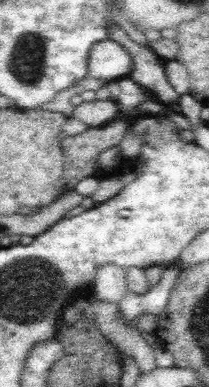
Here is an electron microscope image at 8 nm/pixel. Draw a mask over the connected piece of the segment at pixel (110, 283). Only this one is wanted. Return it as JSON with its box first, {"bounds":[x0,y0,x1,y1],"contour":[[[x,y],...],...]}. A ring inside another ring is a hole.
{"bounds":[95,263,128,302],"contour":[[[110,263],[100,265],[97,268],[95,278],[95,293],[100,301],[119,302],[125,293],[128,292],[125,270],[118,265]]]}

